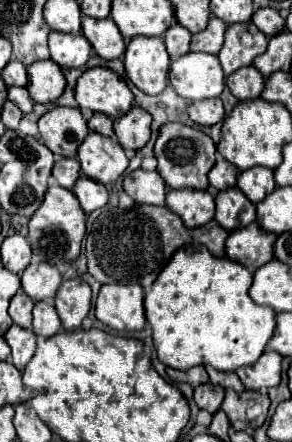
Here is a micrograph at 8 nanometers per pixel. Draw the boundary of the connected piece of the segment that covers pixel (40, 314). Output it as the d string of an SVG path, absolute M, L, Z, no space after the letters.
M36 302L34 304L34 322L32 322L32 330L36 336L54 336L62 330L60 326L60 318L56 314L56 308L48 302Z

